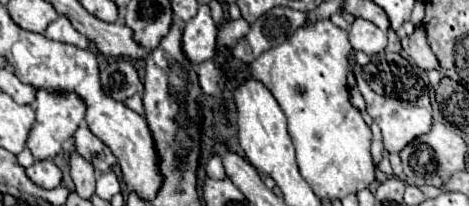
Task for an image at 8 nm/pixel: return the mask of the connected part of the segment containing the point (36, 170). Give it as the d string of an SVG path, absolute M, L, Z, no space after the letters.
M52 159L36 161L26 169L26 175L30 177L32 183L36 183L42 189L54 189L62 183L62 171L56 167Z

